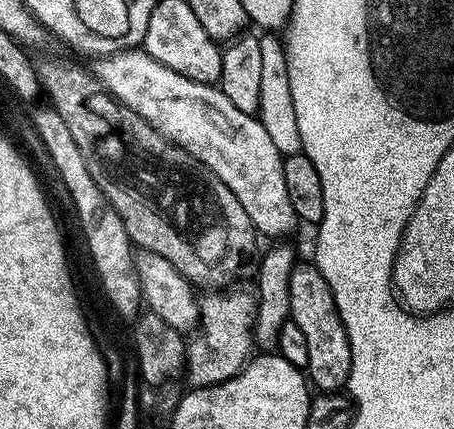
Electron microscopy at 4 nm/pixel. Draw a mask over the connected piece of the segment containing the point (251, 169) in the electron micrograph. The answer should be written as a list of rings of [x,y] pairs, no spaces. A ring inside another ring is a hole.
[[[121,48],[116,54],[104,54],[94,59],[89,69],[96,80],[121,104],[133,108],[137,116],[141,116],[157,132],[161,132],[169,141],[192,154],[197,161],[211,170],[241,200],[241,208],[249,212],[249,220],[260,235],[268,234],[271,240],[283,240],[286,234],[300,225],[301,219],[295,215],[293,204],[289,200],[289,188],[285,188],[285,172],[283,171],[284,156],[265,130],[259,118],[253,114],[241,112],[241,108],[231,103],[218,85],[206,82],[194,82],[173,68],[165,68],[153,56],[149,56],[142,48]]]

